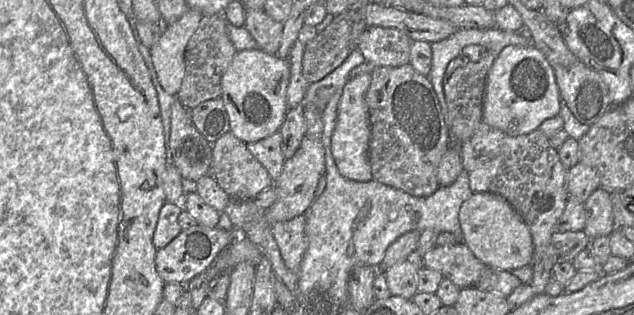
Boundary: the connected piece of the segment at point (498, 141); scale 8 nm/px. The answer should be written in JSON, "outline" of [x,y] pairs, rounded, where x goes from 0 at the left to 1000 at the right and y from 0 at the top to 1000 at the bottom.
{"outline":[[[760,384],[743,438],[724,457],[724,486],[730,540],[738,549],[740,590],[746,613],[773,610],[790,619],[833,717],[842,775],[842,810],[838,835],[841,883],[836,905],[844,937],[860,930],[860,911],[871,879],[874,844],[863,813],[863,784],[896,635],[891,581],[894,537],[886,524],[879,473],[869,463],[868,444],[850,410],[828,429],[803,432]]]}

